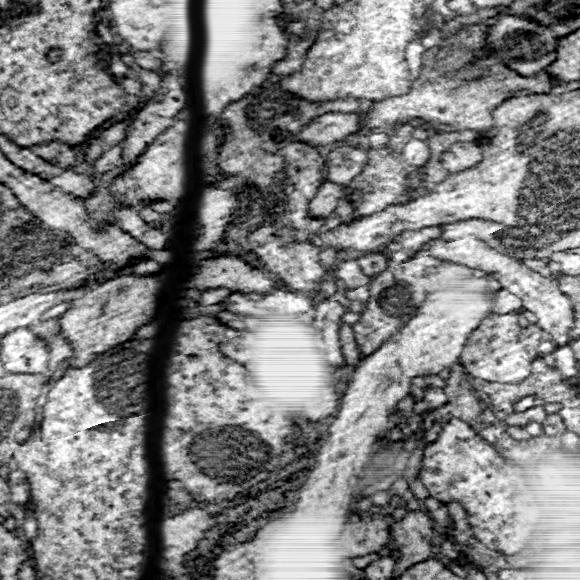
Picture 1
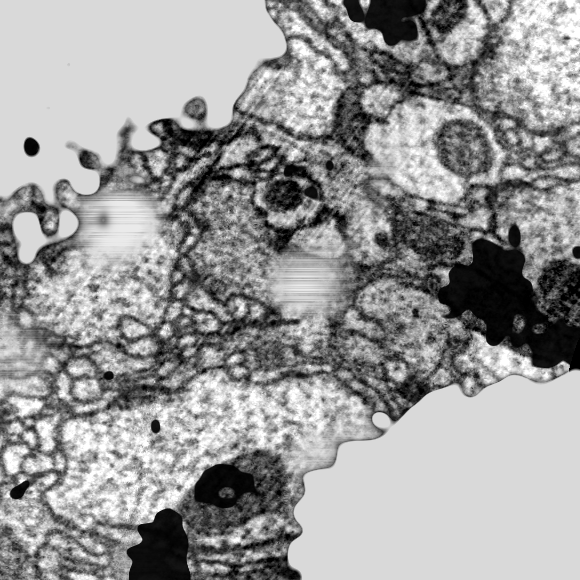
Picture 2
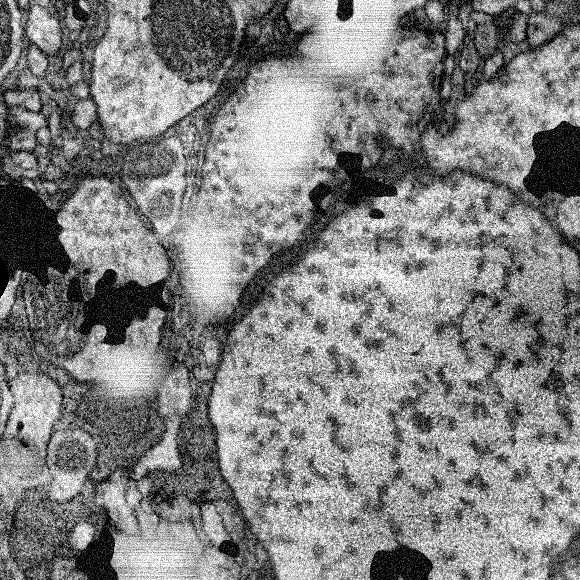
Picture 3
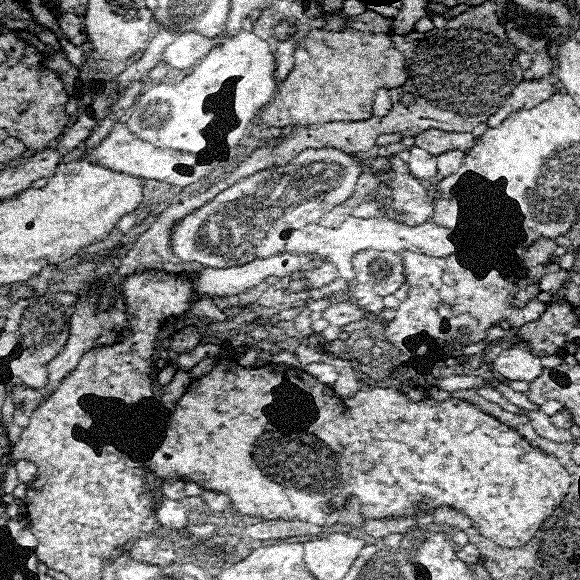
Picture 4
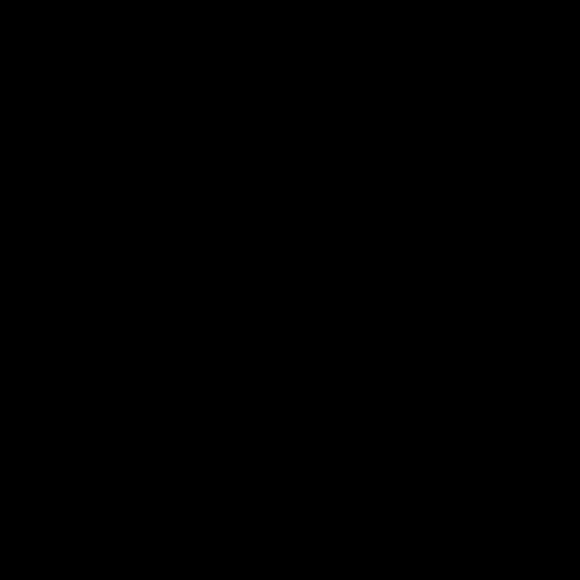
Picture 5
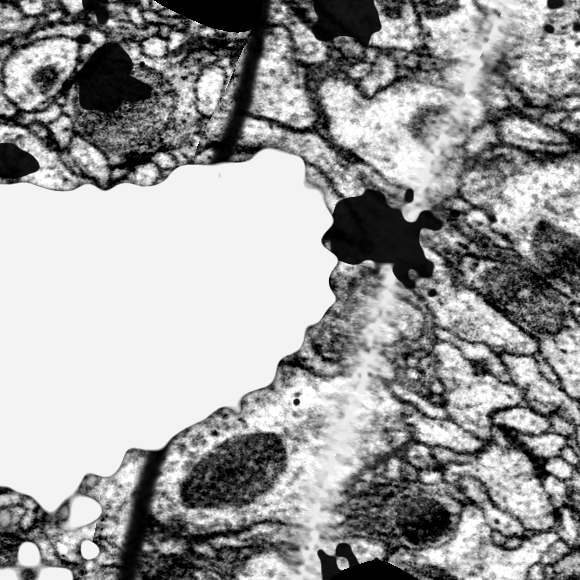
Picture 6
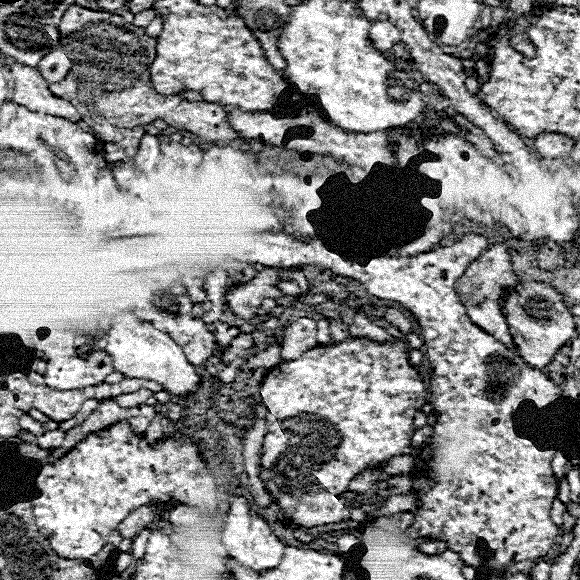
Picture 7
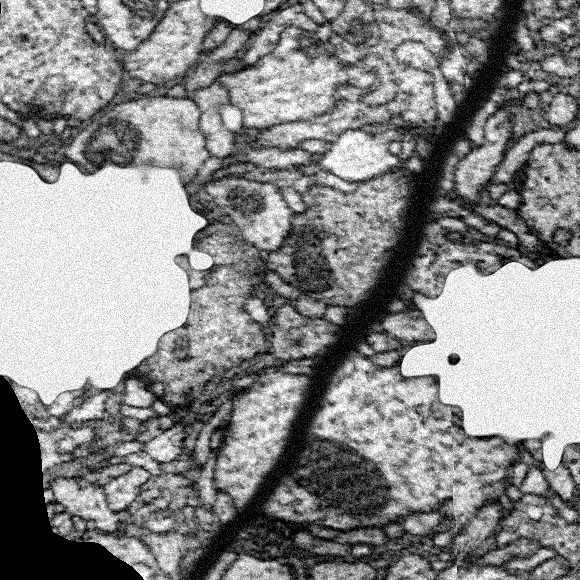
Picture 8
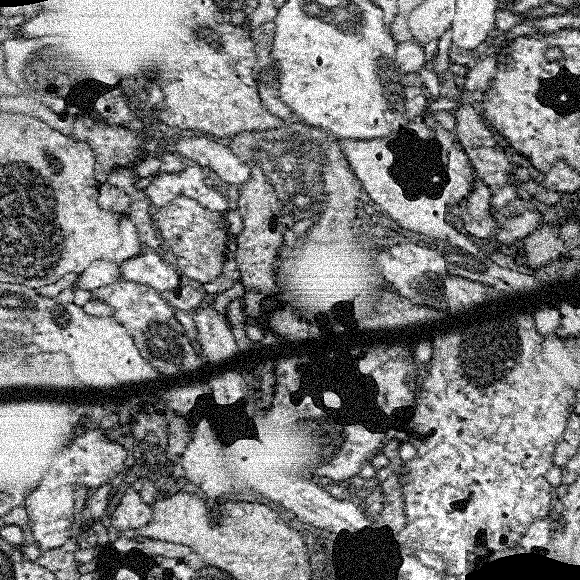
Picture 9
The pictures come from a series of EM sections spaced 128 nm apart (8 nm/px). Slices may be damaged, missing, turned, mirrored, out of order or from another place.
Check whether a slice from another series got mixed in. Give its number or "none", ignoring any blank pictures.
3

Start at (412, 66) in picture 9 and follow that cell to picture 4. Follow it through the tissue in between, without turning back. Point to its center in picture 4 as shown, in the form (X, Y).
(184, 52)

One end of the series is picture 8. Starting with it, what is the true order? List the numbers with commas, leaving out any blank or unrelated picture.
8, 2, 6, 4, 7, 1, 9

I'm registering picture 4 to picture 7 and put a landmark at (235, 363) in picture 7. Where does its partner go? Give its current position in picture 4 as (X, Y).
(360, 352)

